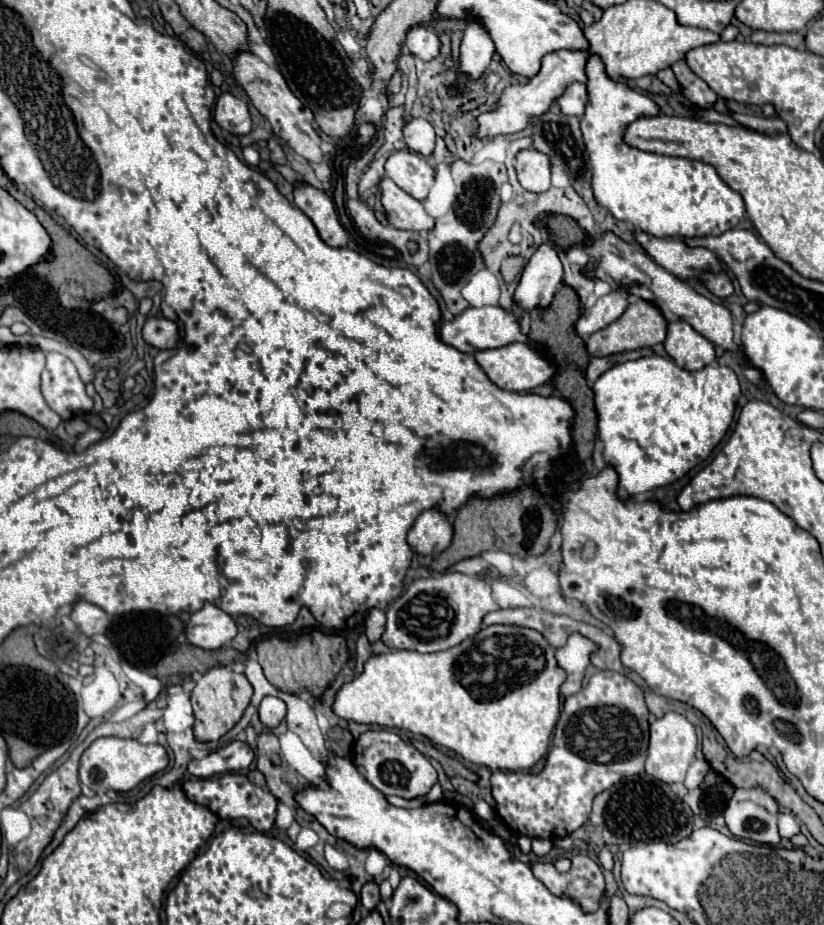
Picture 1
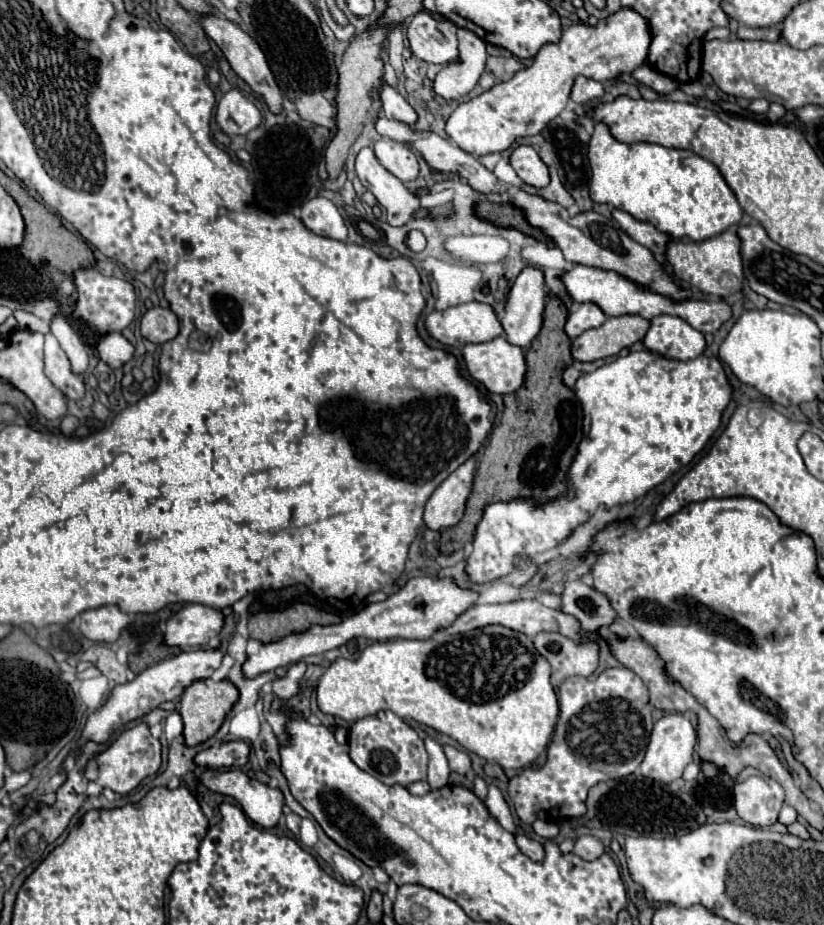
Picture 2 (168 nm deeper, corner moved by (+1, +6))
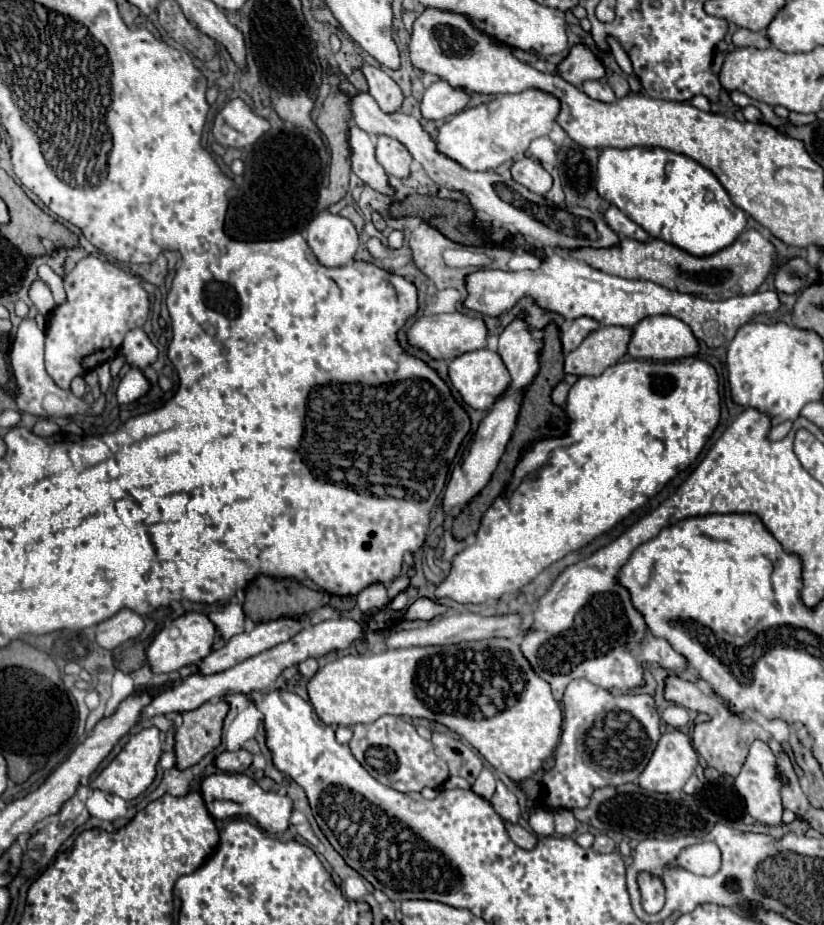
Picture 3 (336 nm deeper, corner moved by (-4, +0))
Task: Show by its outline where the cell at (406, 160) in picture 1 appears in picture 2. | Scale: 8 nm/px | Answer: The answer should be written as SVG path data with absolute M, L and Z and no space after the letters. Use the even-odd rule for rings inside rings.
M383 137L375 143L373 149L375 149L375 155L377 155L379 163L389 173L393 173L397 179L401 179L403 183L417 179L417 175L419 175L417 157L407 145Z

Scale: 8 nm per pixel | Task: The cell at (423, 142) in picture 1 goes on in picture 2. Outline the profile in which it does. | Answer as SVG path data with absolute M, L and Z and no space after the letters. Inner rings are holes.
M381 81L381 89L379 89L379 97L381 97L381 113L387 119L397 119L397 121L407 121L407 125L413 125L417 121L417 113L413 111L413 107L405 101L405 97L391 87L387 81Z

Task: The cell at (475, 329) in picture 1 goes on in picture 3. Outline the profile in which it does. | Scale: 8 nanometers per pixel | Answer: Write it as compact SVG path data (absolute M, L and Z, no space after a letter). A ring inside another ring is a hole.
M460 311L448 313L448 315L426 315L426 317L420 317L408 329L408 339L414 347L426 351L432 359L452 361L454 357L458 357L462 353L484 349L486 339L488 339L488 327L486 327L484 319L466 315L466 313L460 313Z

